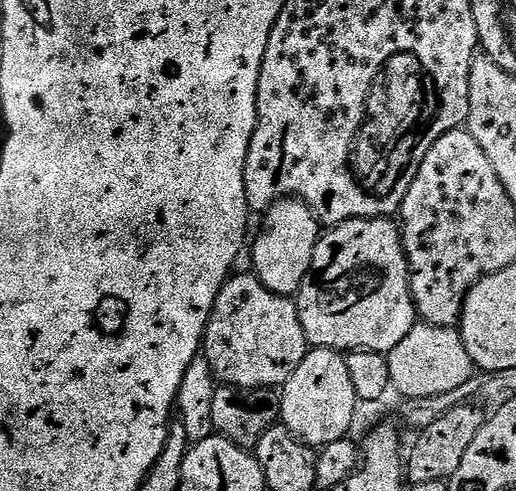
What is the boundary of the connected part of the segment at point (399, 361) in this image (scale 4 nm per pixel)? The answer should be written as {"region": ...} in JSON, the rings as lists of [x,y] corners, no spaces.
{"region":[[[421,321],[396,345],[396,349],[388,352],[390,361],[390,385],[395,392],[399,391],[406,399],[423,399],[436,397],[440,393],[452,393],[452,389],[460,389],[464,381],[473,379],[476,368],[472,357],[468,357],[468,349],[464,349],[462,333],[458,327],[437,327]]]}

